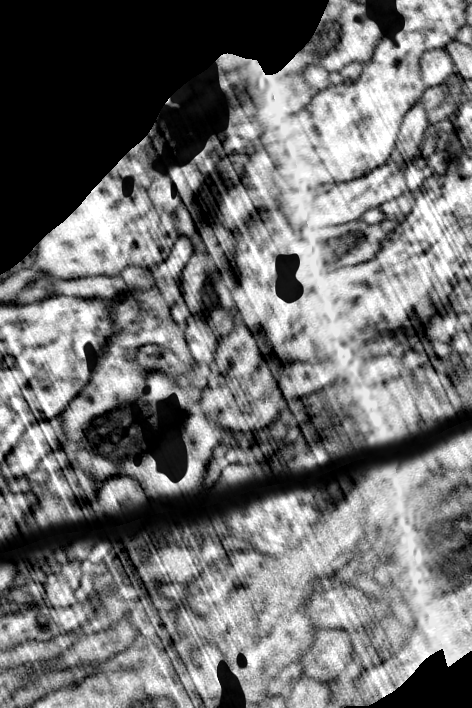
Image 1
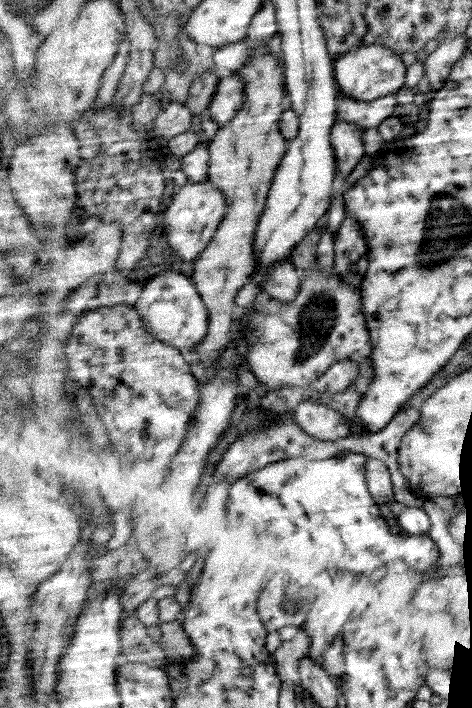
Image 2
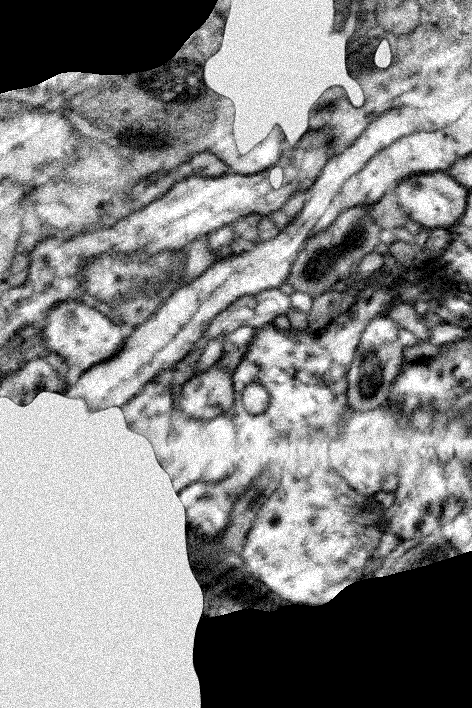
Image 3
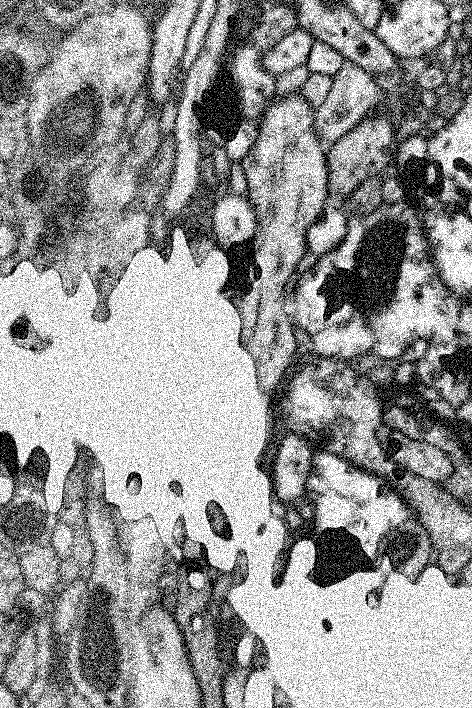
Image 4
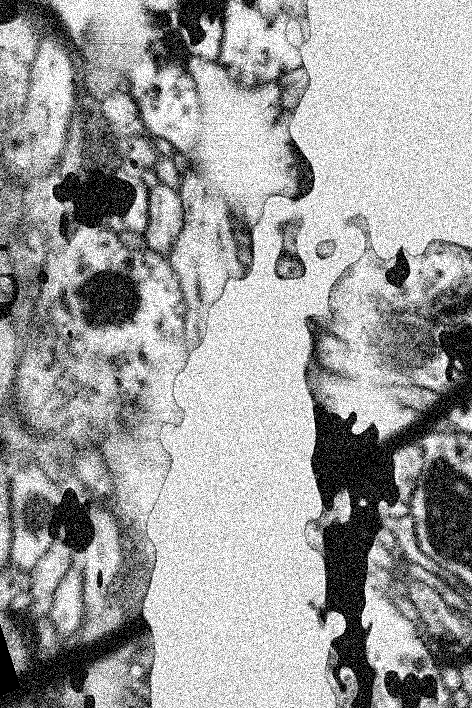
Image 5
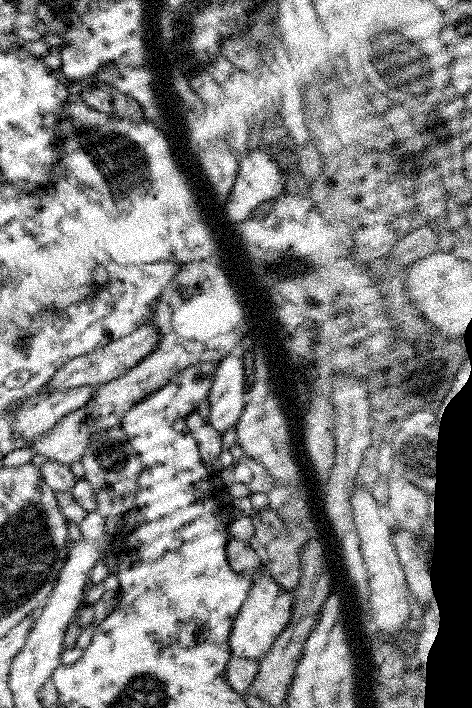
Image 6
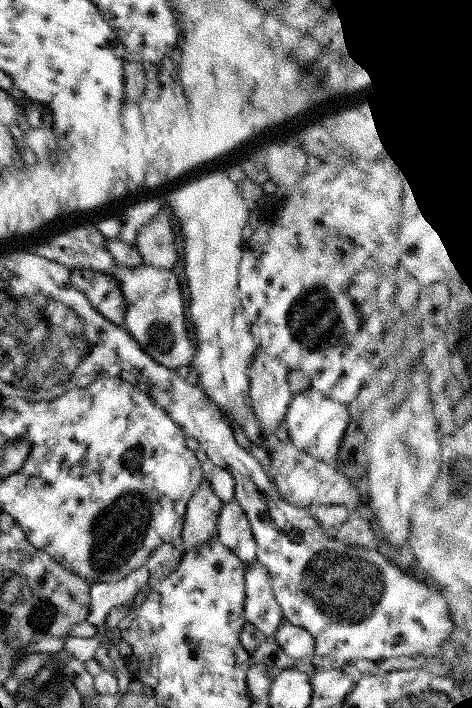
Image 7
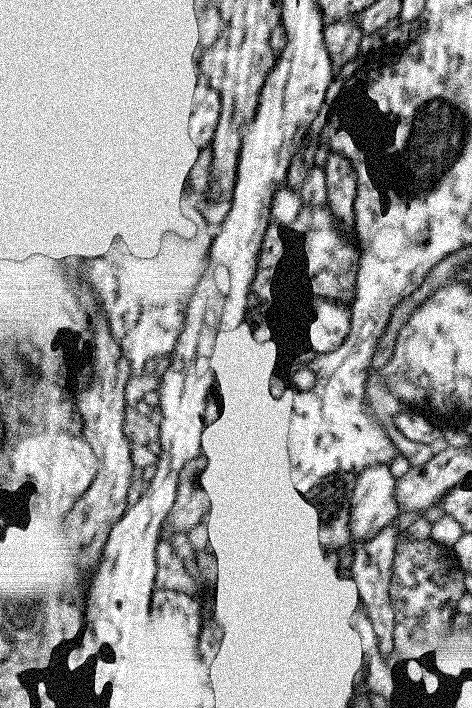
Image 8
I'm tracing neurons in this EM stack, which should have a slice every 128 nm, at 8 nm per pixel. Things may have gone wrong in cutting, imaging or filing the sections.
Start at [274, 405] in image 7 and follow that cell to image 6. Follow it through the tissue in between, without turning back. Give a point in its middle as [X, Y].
[218, 166]

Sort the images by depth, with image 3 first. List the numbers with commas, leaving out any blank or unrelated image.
3, 8, 2, 1, 4, 6, 5, 7

